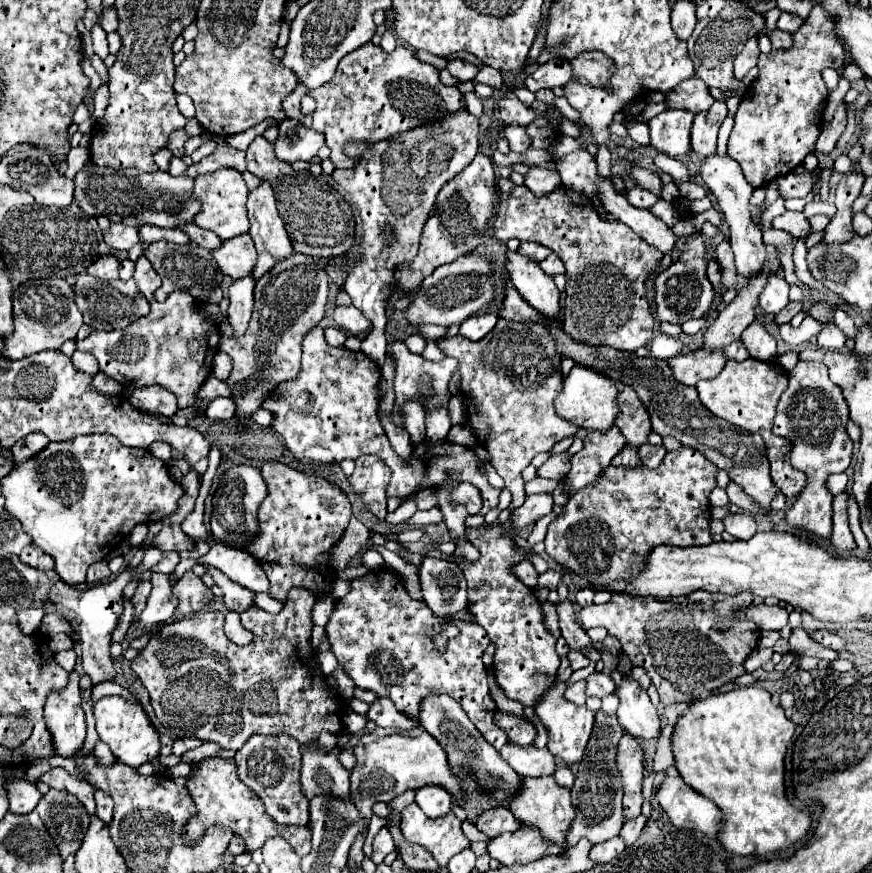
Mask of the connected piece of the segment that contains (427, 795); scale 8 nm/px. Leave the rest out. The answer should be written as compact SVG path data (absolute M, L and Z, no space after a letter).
M426 786L426 788L416 790L416 800L414 802L420 806L420 810L428 818L438 818L438 816L444 816L446 812L450 812L452 796L448 792L444 792L444 788Z

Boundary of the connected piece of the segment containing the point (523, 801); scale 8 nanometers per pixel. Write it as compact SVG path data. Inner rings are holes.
M552 776L524 778L518 788L518 796L510 800L510 810L524 824L534 824L536 828L542 828L546 840L554 840L556 844L562 844L562 840L566 840L566 828L570 826L570 818L574 818L574 808L570 804L570 790L554 782Z

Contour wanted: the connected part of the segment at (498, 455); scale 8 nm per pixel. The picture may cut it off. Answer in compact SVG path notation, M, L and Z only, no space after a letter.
M500 318L484 340L472 342L458 334L440 340L438 348L444 356L452 356L460 364L460 396L466 404L466 420L470 420L478 442L488 450L492 466L512 492L512 504L508 506L512 512L526 500L520 472L538 452L548 452L558 440L578 432L574 424L554 412L554 396L562 390L564 380L554 342L540 324L530 326Z

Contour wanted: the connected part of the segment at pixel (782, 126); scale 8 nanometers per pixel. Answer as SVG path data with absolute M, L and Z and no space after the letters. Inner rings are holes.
M814 4L810 16L802 24L802 28L792 34L794 46L790 50L772 50L770 54L762 54L758 58L758 78L746 90L746 96L740 102L736 112L736 122L728 140L728 154L742 166L742 172L752 188L766 186L780 174L792 172L802 160L816 150L816 140L822 130L822 108L826 102L826 84L822 80L824 68L838 68L844 62L842 44L836 40L834 22L822 4Z

